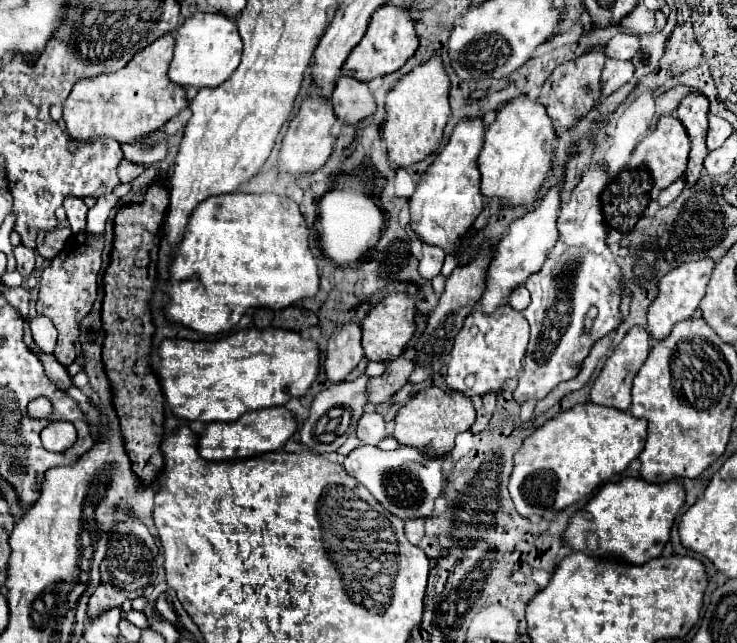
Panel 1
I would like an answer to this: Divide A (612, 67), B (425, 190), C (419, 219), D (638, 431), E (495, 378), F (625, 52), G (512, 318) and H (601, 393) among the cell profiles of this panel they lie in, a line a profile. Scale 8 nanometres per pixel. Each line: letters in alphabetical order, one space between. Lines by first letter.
A
B C
D
E G
F
H

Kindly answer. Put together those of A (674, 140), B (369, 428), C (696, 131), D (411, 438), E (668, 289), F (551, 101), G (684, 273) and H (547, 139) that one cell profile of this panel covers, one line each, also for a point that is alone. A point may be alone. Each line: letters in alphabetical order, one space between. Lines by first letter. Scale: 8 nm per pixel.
A
B
C
D
E G
F
H

